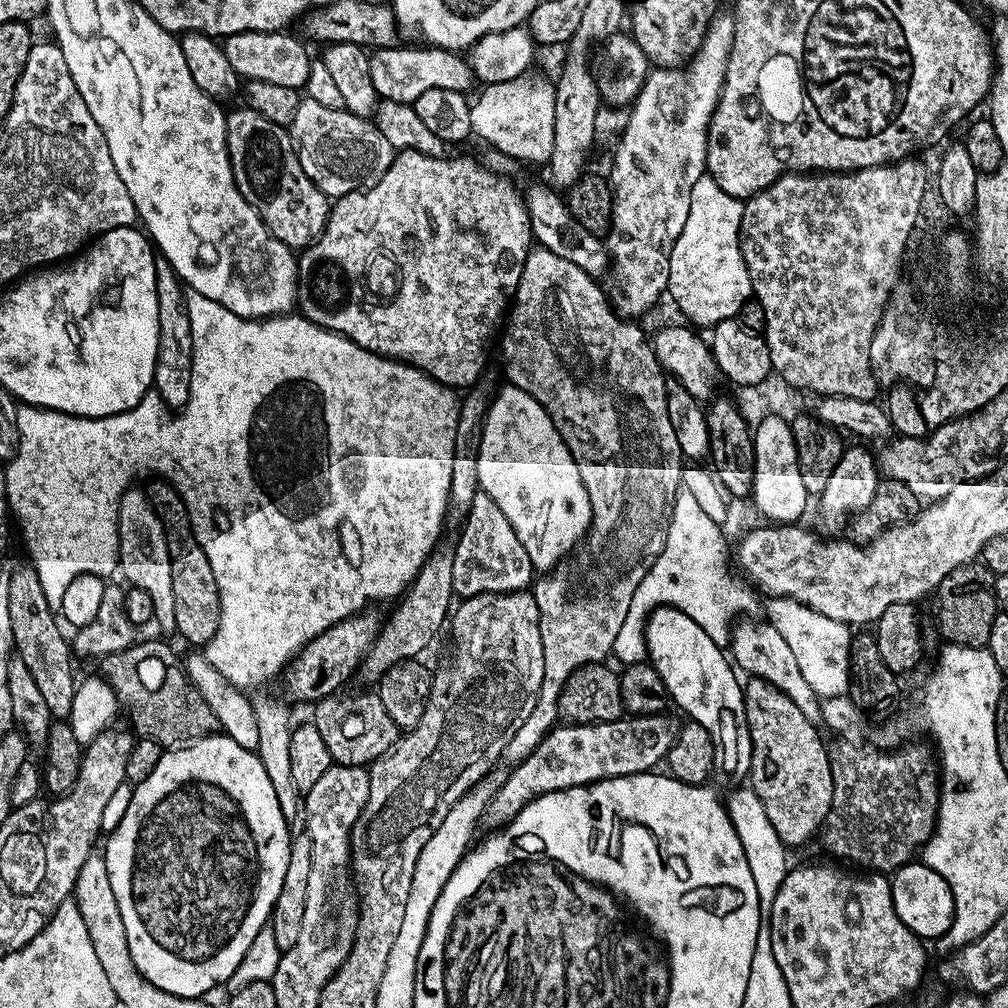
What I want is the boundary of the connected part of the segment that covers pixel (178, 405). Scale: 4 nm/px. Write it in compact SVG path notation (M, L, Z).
M163 258L156 261L156 293L158 294L158 354L152 379L154 391L160 395L166 407L182 410L188 405L190 398L192 327L185 285L172 265Z

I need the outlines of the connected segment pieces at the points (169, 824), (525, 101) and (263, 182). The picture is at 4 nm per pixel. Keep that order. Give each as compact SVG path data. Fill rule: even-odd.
M223 734L203 736L201 740L194 740L165 751L150 776L133 787L130 806L126 806L126 814L122 814L122 822L118 822L118 826L107 837L108 845L103 845L102 851L106 858L106 870L110 874L110 886L114 886L118 910L122 910L122 922L126 925L126 942L130 946L130 958L134 958L136 969L155 988L166 990L175 996L204 998L211 988L220 988L231 978L258 932L272 919L272 906L282 890L286 870L283 866L264 868L264 864L285 859L285 845L276 844L275 840L276 832L282 831L284 827L286 827L285 818L282 814L282 806L278 804L278 794L274 794L270 774L266 774L266 766L262 766L259 755L251 748L238 746L234 738Z
M521 78L489 84L477 100L471 101L472 131L481 136L488 146L505 152L517 162L540 160L547 162L554 146L554 98L556 89L544 80Z
M247 106L227 113L226 142L234 182L242 190L242 198L258 210L262 222L287 248L303 250L324 233L330 211L329 197L316 189L316 184L305 174L296 156L289 129L282 124L262 118Z

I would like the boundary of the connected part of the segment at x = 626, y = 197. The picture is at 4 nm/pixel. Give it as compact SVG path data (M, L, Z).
M716 14L711 17L707 25L708 33L702 36L700 49L695 56L691 57L683 66L674 68L656 68L649 71L648 77L644 80L639 94L631 105L632 113L628 116L628 125L620 136L620 145L616 148L616 161L612 164L612 176L610 185L613 196L613 212L611 229L606 236L606 245L611 253L611 267L616 270L616 280L620 283L620 297L615 297L614 304L625 317L640 318L643 312L648 312L660 300L660 295L668 292L668 279L670 278L670 254L678 234L682 234L682 226L686 226L686 214L690 214L690 190L694 190L694 182L698 182L700 176L705 175L708 166L708 129L712 127L712 115L716 113L716 103L720 100L720 91L724 88L724 75L728 69L728 51L732 49L734 42L735 19L731 15L720 16Z

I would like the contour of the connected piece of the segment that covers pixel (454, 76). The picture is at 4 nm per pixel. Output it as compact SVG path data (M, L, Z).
M377 48L369 55L370 79L380 100L393 100L403 104L415 105L426 90L454 90L467 93L474 84L469 61L463 55L446 48Z

